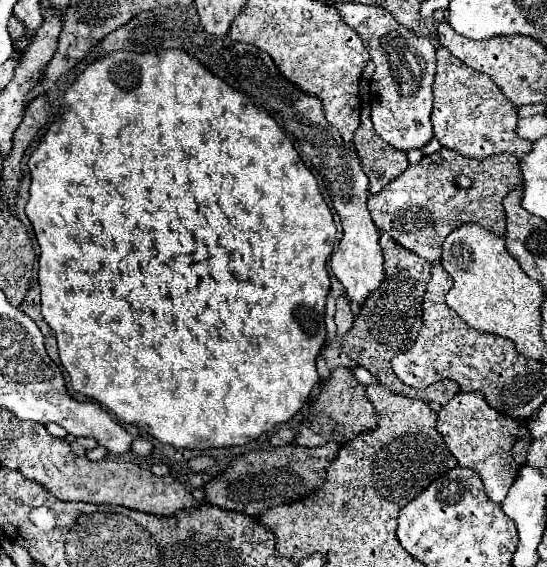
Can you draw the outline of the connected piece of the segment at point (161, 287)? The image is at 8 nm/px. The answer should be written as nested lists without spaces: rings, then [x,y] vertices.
[[[116,50],[106,54],[104,58],[98,58],[96,62],[88,64],[84,72],[72,82],[72,86],[64,94],[64,102],[58,110],[58,118],[50,124],[46,134],[42,136],[38,148],[32,152],[28,160],[30,176],[32,176],[32,186],[30,186],[30,200],[26,204],[26,216],[32,222],[36,242],[40,246],[40,258],[38,258],[38,282],[42,290],[42,316],[48,322],[48,326],[54,330],[56,340],[58,340],[58,354],[62,360],[62,366],[70,374],[72,388],[78,394],[84,394],[102,406],[106,406],[110,412],[116,414],[116,418],[148,428],[150,436],[154,436],[162,444],[172,444],[176,448],[228,448],[228,446],[242,446],[254,440],[258,434],[268,430],[270,426],[278,426],[286,420],[290,420],[302,404],[308,400],[312,388],[320,382],[320,376],[316,372],[316,356],[320,354],[324,340],[326,340],[326,328],[324,328],[324,306],[326,306],[326,296],[330,290],[330,278],[326,270],[328,256],[332,254],[334,240],[336,240],[336,226],[332,212],[328,204],[322,198],[322,192],[318,190],[318,182],[314,174],[304,166],[304,162],[298,158],[296,148],[284,134],[284,130],[276,124],[276,120],[266,112],[256,108],[250,98],[234,90],[230,84],[214,76],[198,58],[188,54],[186,50],[164,50],[160,54],[156,52],[132,52],[132,50]]]

